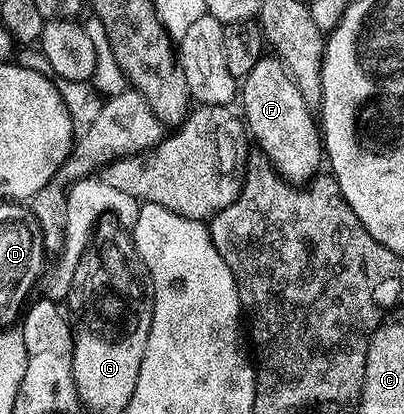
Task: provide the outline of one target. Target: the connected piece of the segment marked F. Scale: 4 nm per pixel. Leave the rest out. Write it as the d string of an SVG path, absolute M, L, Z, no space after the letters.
M263 56L248 77L241 79L240 102L241 98L244 125L260 153L287 182L309 183L319 173L318 165L323 165L324 143L315 117L310 116L312 108L300 96L279 58Z

